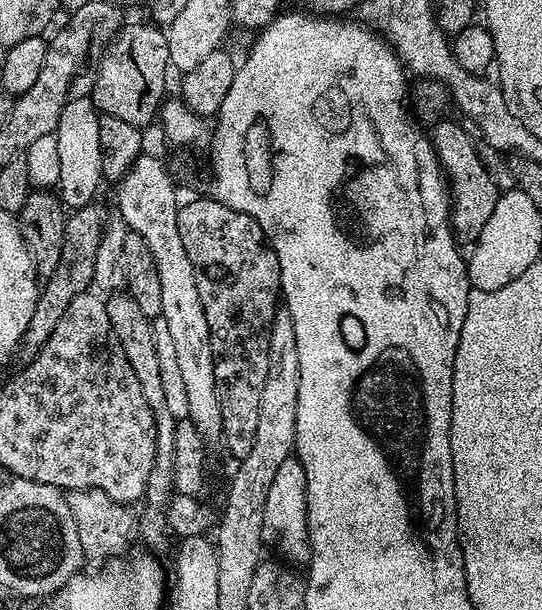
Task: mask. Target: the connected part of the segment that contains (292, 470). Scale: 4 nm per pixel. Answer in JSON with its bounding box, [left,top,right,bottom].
[261,455,311,565]

